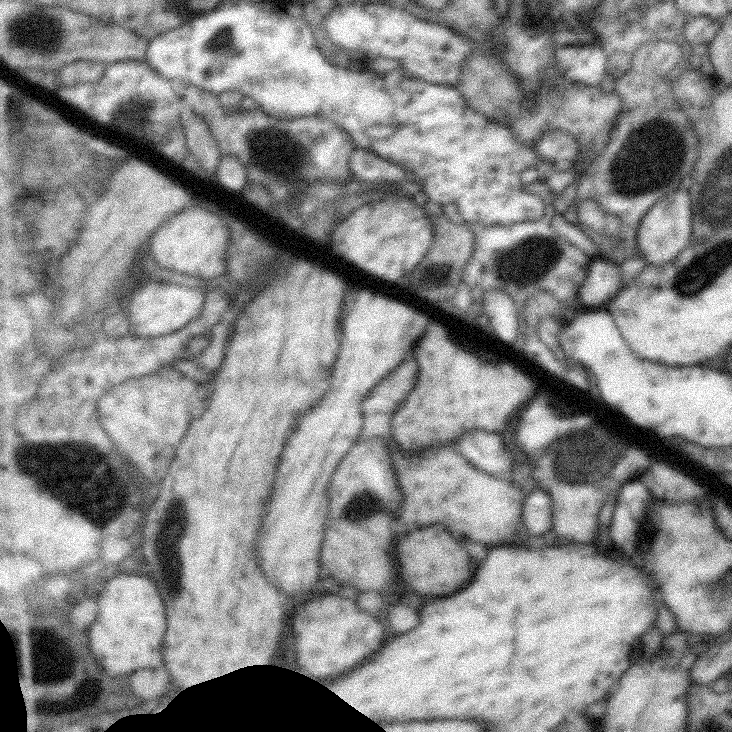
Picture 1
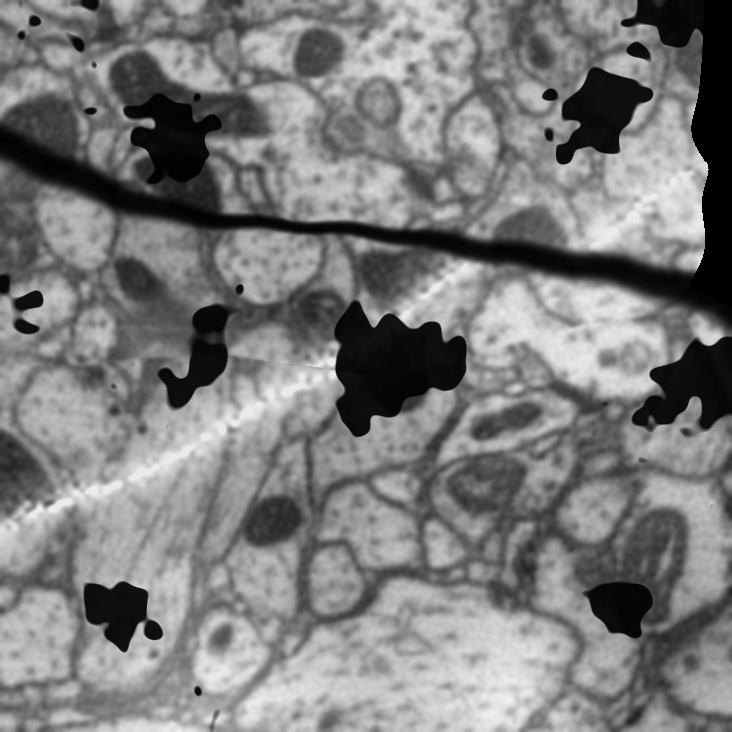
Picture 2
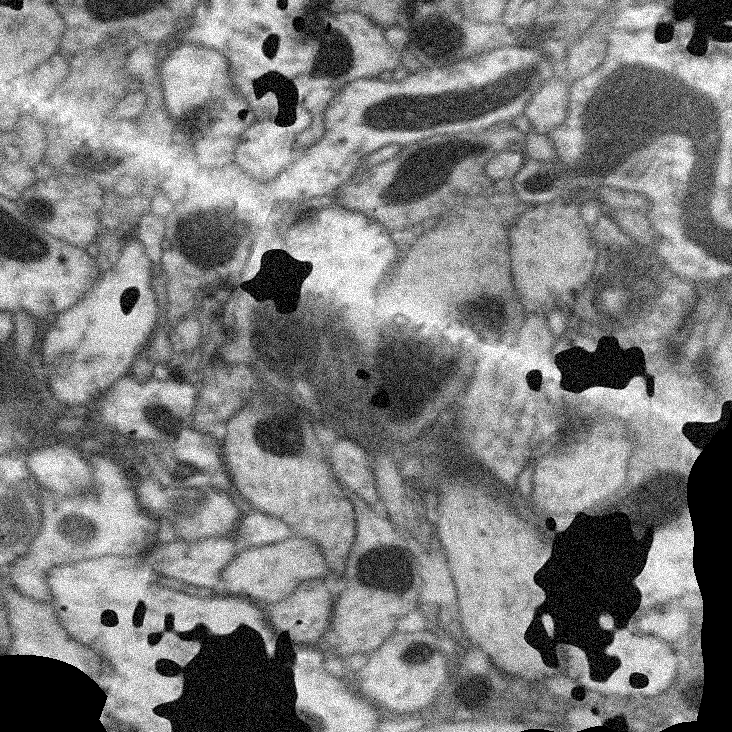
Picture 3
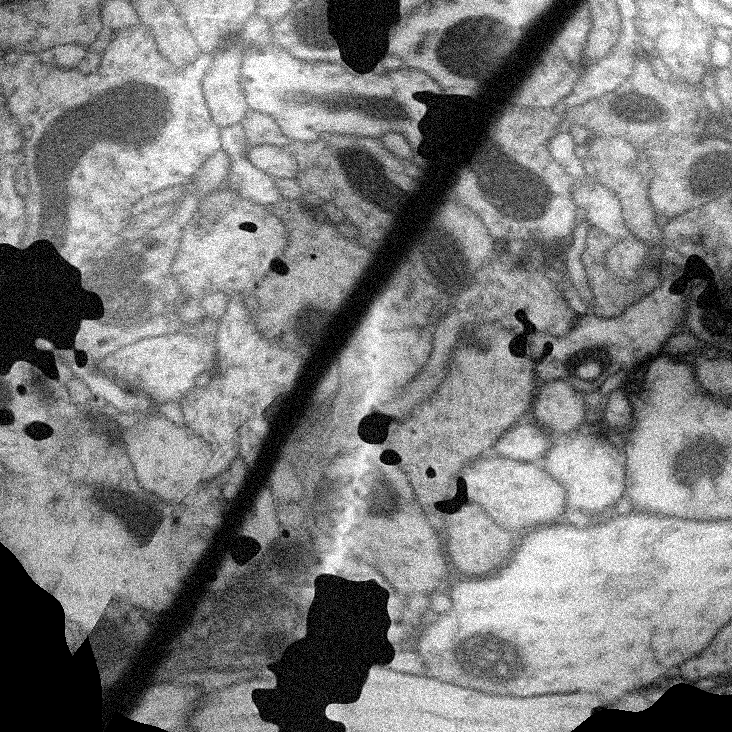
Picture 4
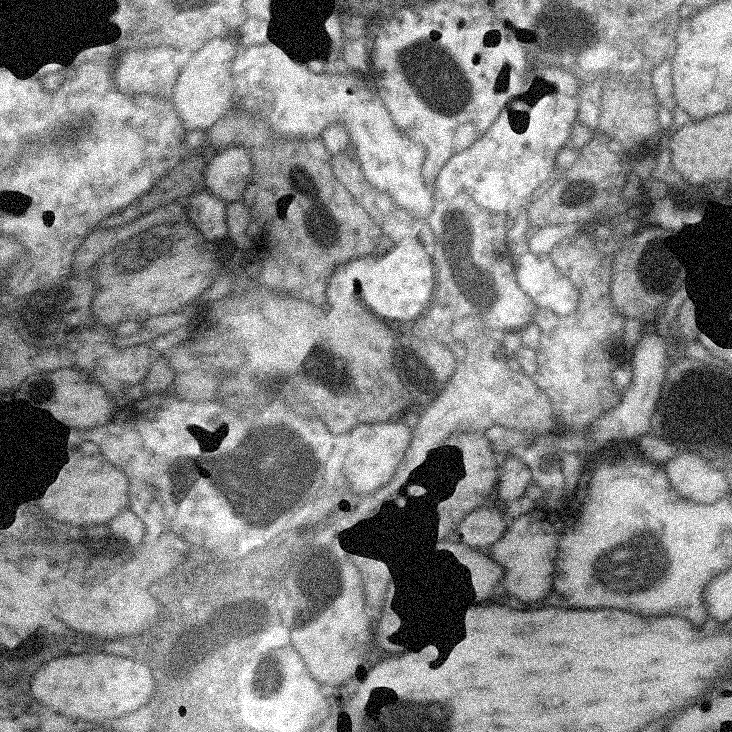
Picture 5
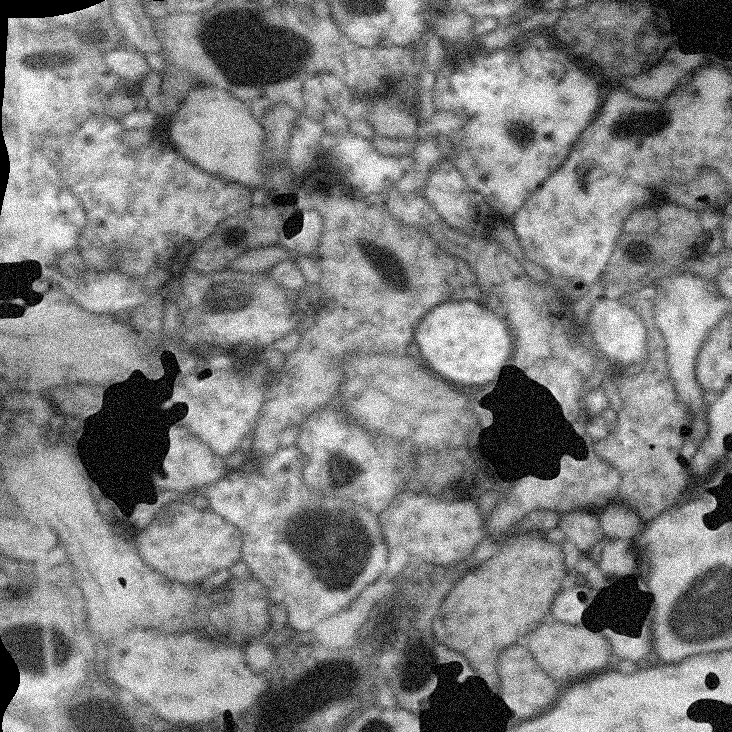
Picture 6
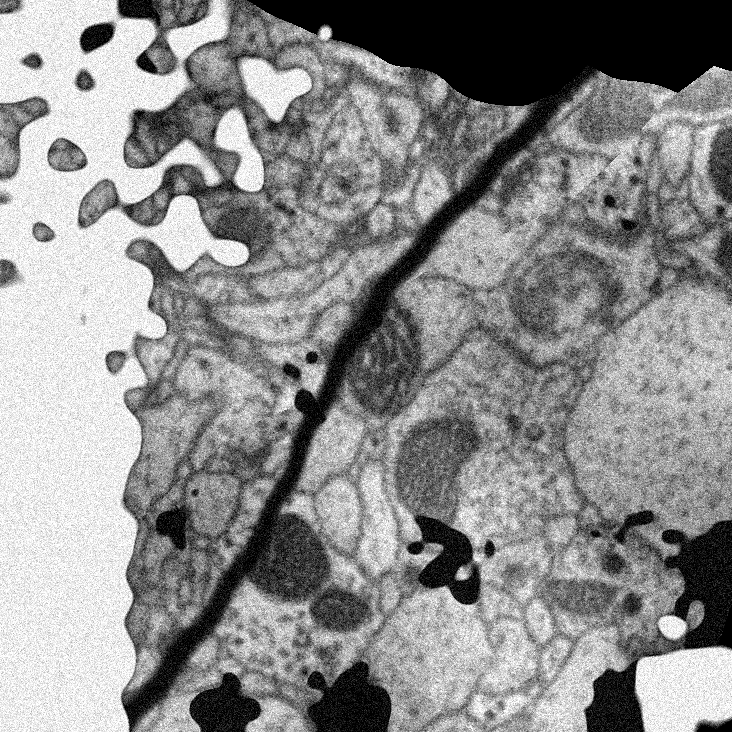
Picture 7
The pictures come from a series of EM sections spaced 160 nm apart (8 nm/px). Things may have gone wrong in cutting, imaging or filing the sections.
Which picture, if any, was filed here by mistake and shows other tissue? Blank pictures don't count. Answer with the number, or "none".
7

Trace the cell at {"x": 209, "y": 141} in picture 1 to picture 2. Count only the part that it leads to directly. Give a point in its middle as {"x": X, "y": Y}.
{"x": 101, "y": 148}

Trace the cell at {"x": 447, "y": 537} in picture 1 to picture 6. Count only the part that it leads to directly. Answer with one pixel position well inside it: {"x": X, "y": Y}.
{"x": 530, "y": 692}

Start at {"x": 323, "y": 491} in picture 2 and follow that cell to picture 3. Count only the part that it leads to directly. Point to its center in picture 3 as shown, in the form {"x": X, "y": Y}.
{"x": 278, "y": 462}

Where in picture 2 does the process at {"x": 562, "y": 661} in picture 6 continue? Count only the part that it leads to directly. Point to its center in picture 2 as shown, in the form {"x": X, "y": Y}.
{"x": 382, "y": 536}

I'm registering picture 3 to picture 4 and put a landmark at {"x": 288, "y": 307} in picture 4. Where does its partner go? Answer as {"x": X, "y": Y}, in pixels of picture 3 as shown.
{"x": 499, "y": 321}

